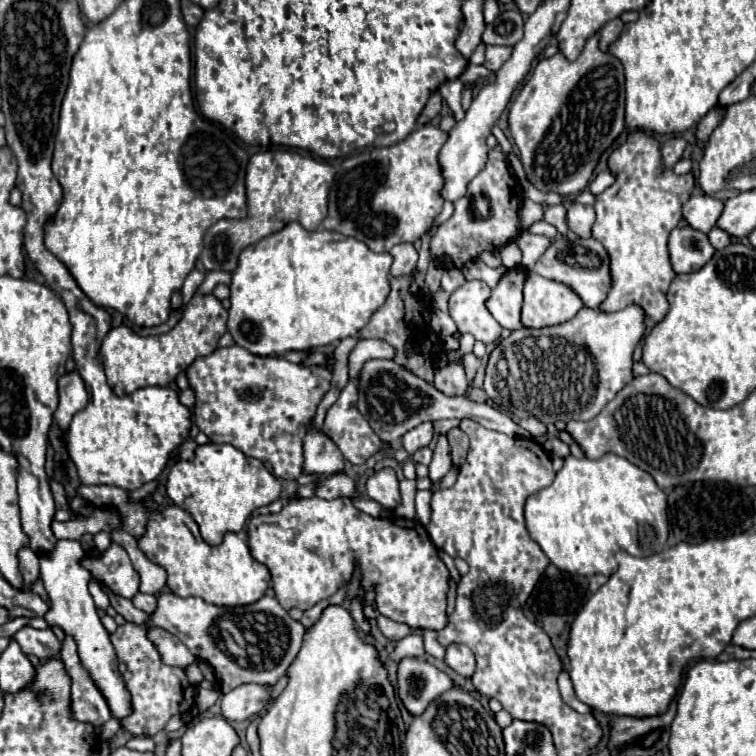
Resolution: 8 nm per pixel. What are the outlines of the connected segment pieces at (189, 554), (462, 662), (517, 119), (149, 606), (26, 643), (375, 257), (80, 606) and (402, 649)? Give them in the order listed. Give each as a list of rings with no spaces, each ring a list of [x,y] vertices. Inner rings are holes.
[[[178,506],[152,512],[138,546],[150,562],[168,572],[168,588],[184,598],[198,596],[216,606],[246,606],[260,600],[270,584],[268,568],[252,558],[248,544],[238,534],[228,532],[220,546],[210,546],[202,540],[194,518]]]
[[[450,644],[446,648],[446,656],[444,656],[444,662],[458,674],[470,678],[474,674],[474,668],[476,668],[476,660],[474,660],[474,654],[468,646],[464,644]]]
[[[598,34],[588,38],[574,62],[568,62],[562,52],[542,58],[510,106],[510,132],[518,146],[524,172],[540,190],[558,192],[560,196],[574,196],[586,190],[598,158],[624,130],[624,68],[618,58],[598,48],[598,40]]]
[[[138,592],[138,594],[132,598],[132,602],[134,602],[134,606],[136,606],[136,608],[140,608],[140,610],[144,610],[144,612],[152,614],[152,612],[156,610],[158,598],[156,598],[156,596],[152,596],[152,594],[142,594],[142,592]]]
[[[24,626],[14,634],[14,640],[20,644],[24,654],[36,654],[40,660],[58,656],[62,648],[62,640],[58,640],[50,628],[36,630],[36,628]]]
[[[290,222],[280,232],[266,236],[240,254],[238,268],[232,272],[230,282],[232,306],[228,332],[238,346],[256,356],[282,356],[290,350],[306,352],[348,336],[356,336],[390,294],[392,260],[394,258],[388,252],[376,254],[352,236],[344,236],[334,230],[310,232],[304,230],[300,222]]]
[[[62,540],[56,544],[56,548],[46,556],[40,558],[40,578],[44,582],[44,588],[50,596],[50,610],[44,616],[48,626],[58,626],[64,630],[66,636],[72,636],[78,646],[78,656],[82,666],[86,668],[88,676],[94,680],[102,696],[106,698],[110,712],[116,720],[124,720],[132,714],[132,698],[126,688],[126,682],[118,670],[118,658],[114,654],[110,634],[100,622],[100,616],[96,612],[96,606],[92,602],[92,596],[88,592],[88,582],[92,580],[90,572],[80,566],[80,558],[84,558],[84,550],[80,542],[68,542]]]
[[[410,634],[402,640],[396,642],[396,648],[390,652],[390,660],[400,662],[406,656],[414,656],[414,658],[422,658],[424,656],[424,642],[422,636],[418,634]]]

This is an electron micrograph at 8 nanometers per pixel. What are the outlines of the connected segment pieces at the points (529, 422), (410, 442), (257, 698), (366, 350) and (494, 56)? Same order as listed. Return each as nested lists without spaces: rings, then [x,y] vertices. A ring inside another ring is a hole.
[[[524,418],[524,420],[520,420],[518,424],[520,424],[522,428],[526,428],[532,436],[540,436],[540,434],[544,434],[544,432],[546,432],[546,426],[544,426],[542,422],[534,420],[534,418]]]
[[[422,422],[420,426],[408,430],[402,436],[402,446],[408,450],[408,454],[414,454],[418,448],[424,448],[430,444],[434,432],[432,432],[432,422]]]
[[[242,684],[222,698],[222,716],[230,722],[244,722],[266,710],[272,686]]]
[[[360,338],[350,352],[350,378],[356,378],[364,362],[374,358],[394,358],[394,350],[384,340],[364,340]]]
[[[486,46],[486,62],[484,66],[492,72],[496,72],[512,54],[512,48],[508,46]]]

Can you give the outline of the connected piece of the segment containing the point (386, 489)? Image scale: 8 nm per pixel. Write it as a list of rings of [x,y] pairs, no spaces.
[[[382,468],[368,476],[366,480],[366,494],[380,502],[382,506],[394,510],[400,504],[400,490],[398,490],[398,478],[392,468]]]

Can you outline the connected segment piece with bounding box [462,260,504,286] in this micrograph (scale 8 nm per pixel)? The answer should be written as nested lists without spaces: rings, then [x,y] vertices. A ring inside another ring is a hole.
[[[474,260],[474,262],[470,262],[470,264],[466,264],[466,266],[462,268],[462,274],[464,274],[466,278],[484,280],[484,282],[488,282],[488,286],[496,286],[498,280],[500,280],[502,274],[504,274],[504,266],[492,270],[492,268],[488,268],[482,260]]]

